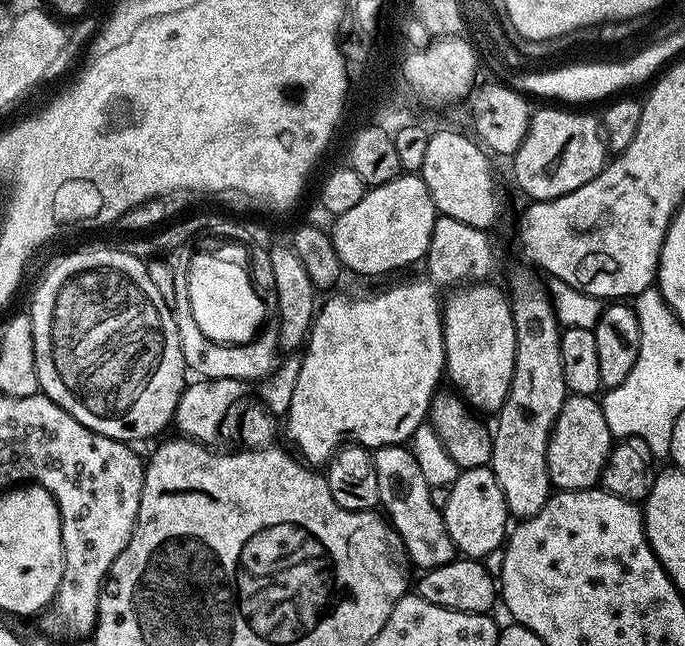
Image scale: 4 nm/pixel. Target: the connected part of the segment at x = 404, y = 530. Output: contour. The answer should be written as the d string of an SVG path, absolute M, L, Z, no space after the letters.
M391 444L377 448L372 452L372 461L374 474L378 474L379 507L397 536L402 538L409 561L415 567L417 564L420 570L427 570L446 566L446 562L457 559L458 553L446 530L443 511L430 502L430 485L426 483L422 469L418 466L418 458L414 458L411 447Z

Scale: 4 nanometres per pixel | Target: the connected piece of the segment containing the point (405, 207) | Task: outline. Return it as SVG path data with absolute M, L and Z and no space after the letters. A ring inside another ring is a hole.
M401 174L395 176L390 182L385 184L378 184L369 187L365 191L362 202L358 202L358 206L352 207L350 210L346 210L346 214L335 217L333 228L330 228L330 235L332 237L333 246L336 247L338 258L341 260L343 267L350 273L357 272L360 276L380 276L383 272L396 272L399 268L408 268L411 264L416 264L425 259L428 255L428 247L432 245L432 235L434 234L434 226L436 225L436 217L438 213L434 202L430 198L430 190L426 190L426 182L418 174Z

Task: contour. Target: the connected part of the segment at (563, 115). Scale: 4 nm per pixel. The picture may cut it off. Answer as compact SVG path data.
M564 106L552 107L556 108L537 107L533 111L526 138L522 138L522 146L510 160L517 186L532 202L553 200L578 190L578 186L586 186L606 163L606 140L597 117L595 120L580 112L567 112L569 109Z

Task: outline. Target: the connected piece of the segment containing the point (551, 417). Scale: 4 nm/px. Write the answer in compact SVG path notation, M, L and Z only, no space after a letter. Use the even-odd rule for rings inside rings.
M523 266L512 276L512 292L510 291L511 308L514 322L514 337L516 337L516 349L514 350L514 370L513 370L513 382L509 388L508 397L506 397L504 405L498 411L498 415L495 417L496 428L494 424L494 431L492 432L492 463L490 465L494 478L498 478L498 486L502 486L502 494L506 498L506 506L509 513L513 517L520 520L529 520L534 514L538 514L538 510L542 510L542 506L546 506L548 497L552 495L554 489L550 482L550 474L548 473L548 443L550 442L550 434L552 433L552 427L554 422L558 418L558 414L562 410L564 401L568 399L570 393L566 386L566 378L562 378L562 354L560 353L560 333L562 331L562 325L556 320L556 311L552 308L551 299L546 291L545 285L540 284L541 277L537 275L531 267Z

